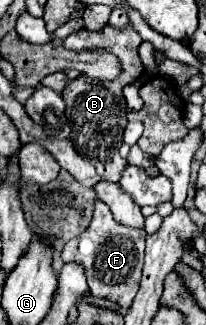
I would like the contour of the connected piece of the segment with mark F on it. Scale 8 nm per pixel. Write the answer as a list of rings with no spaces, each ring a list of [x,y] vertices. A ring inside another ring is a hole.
[[[95,200],[93,220],[89,228],[65,244],[61,258],[63,262],[77,262],[85,268],[91,296],[109,298],[121,306],[131,306],[141,282],[143,252],[145,252],[145,230],[125,228],[117,224],[109,208],[101,200]]]

